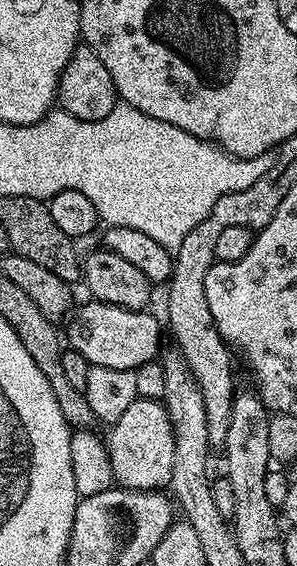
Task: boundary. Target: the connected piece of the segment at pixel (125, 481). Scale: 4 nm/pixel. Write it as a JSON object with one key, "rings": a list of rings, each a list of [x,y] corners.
{"rings":[[[142,400],[131,402],[123,414],[108,429],[107,447],[111,458],[113,479],[122,488],[133,488],[137,492],[152,492],[162,483],[163,460],[157,451],[161,448],[161,424],[166,423],[167,417],[161,400]]]}

